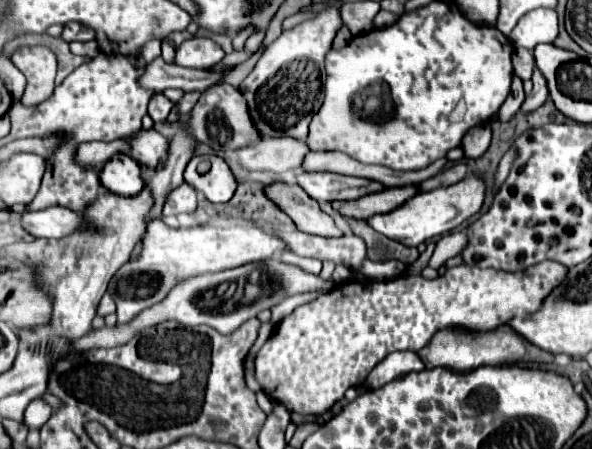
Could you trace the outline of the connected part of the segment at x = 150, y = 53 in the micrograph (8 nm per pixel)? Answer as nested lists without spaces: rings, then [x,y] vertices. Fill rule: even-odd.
[[[151,40],[145,44],[142,55],[147,64],[151,63],[155,58],[161,55],[161,41]]]

